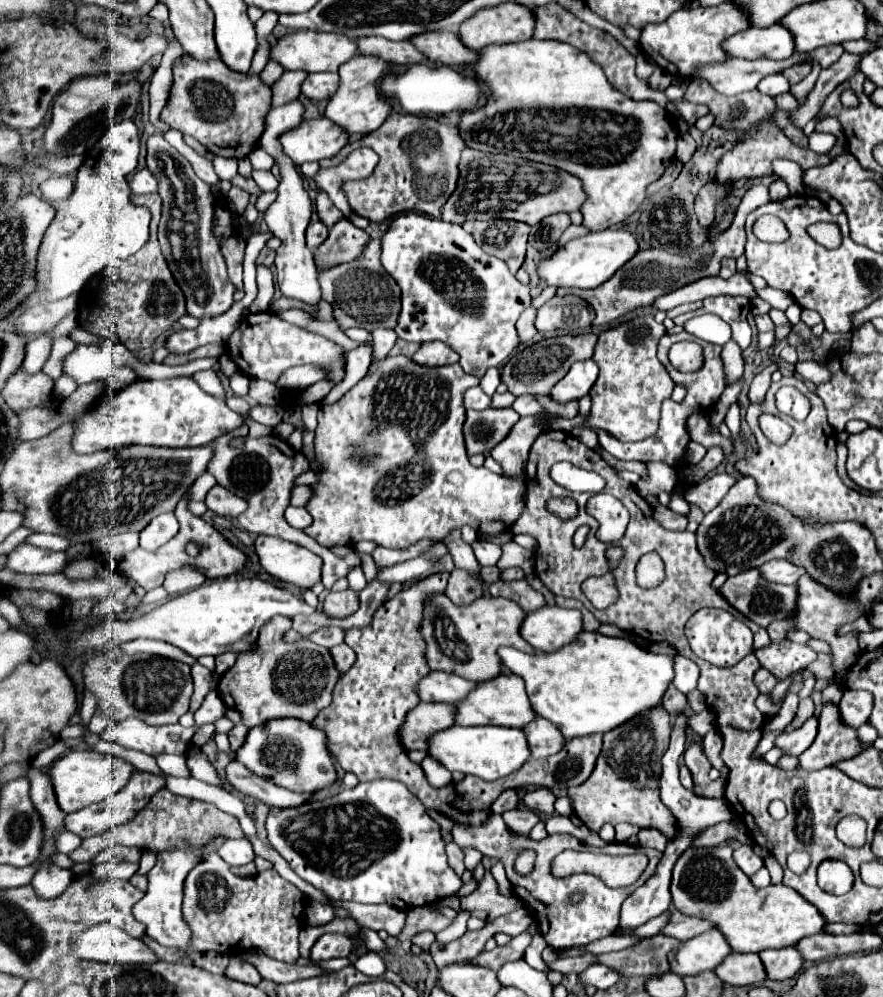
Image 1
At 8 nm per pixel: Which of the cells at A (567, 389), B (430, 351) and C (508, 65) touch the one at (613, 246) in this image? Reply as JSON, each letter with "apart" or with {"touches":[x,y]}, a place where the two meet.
{"A":"apart","B":"apart","C":{"touches":[606,228]}}

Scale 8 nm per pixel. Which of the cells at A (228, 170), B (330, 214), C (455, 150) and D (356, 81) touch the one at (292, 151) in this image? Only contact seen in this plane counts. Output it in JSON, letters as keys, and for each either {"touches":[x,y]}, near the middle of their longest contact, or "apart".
{"A":"apart","B":"apart","C":{"touches":[336,153]},"D":{"touches":[337,125]}}

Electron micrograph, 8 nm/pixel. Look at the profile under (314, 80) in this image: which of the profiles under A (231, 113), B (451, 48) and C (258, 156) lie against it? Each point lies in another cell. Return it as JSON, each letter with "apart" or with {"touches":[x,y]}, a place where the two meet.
{"A":"apart","B":"apart","C":"apart"}

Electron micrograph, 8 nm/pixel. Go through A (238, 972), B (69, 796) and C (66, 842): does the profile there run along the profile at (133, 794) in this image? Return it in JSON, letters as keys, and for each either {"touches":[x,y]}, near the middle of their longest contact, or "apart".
{"A":"apart","B":{"touches":[105,798]},"C":{"touches":[74,833]}}

